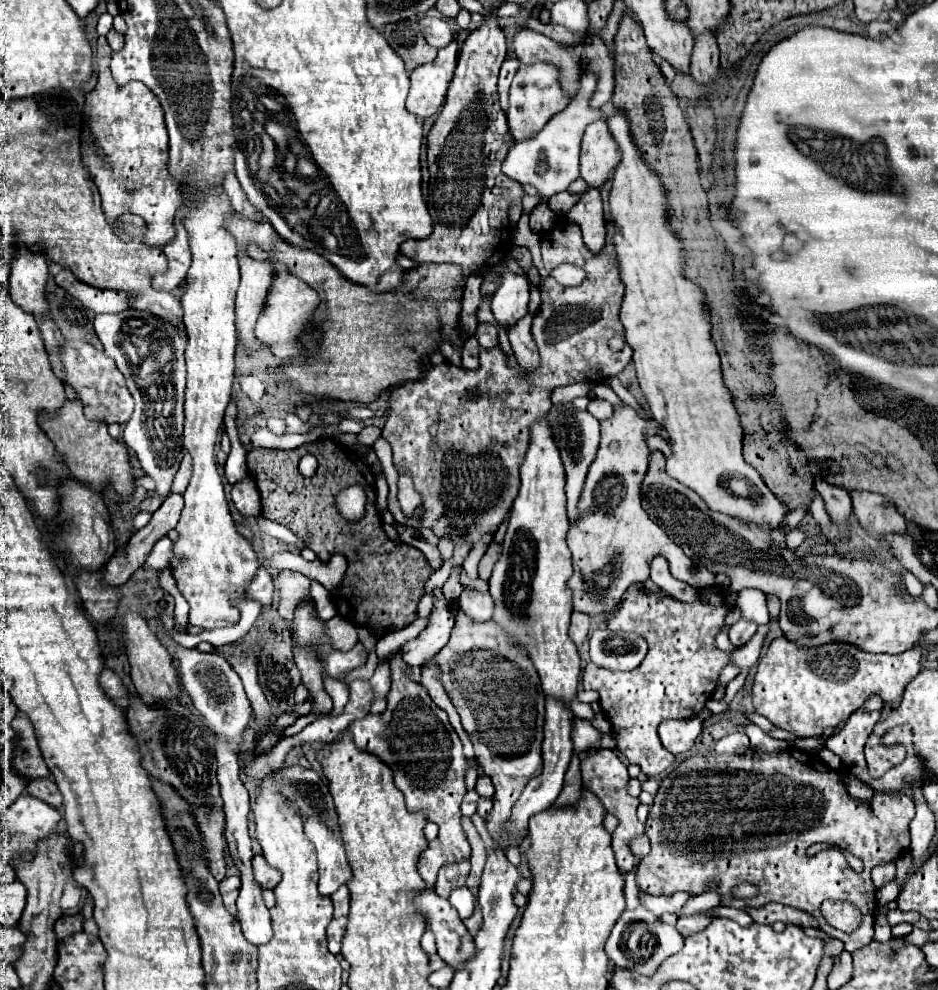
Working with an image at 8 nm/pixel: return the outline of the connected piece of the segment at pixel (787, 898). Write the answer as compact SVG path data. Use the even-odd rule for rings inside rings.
M750 748L748 752L744 752L744 754L714 754L714 752L710 752L710 754L706 754L706 756L698 754L698 756L690 756L690 758L684 760L682 764L678 764L678 768L672 770L672 772L662 780L662 784L660 784L660 788L658 788L658 794L654 796L654 804L652 804L650 814L648 814L648 820L646 820L646 834L648 834L648 838L650 838L650 842L652 842L652 850L650 850L650 854L648 854L646 858L642 858L642 860L638 862L638 866L636 866L636 882L638 882L640 890L646 892L646 894L654 894L654 896L666 894L666 896L668 896L668 894L674 894L674 892L702 894L702 892L706 892L706 890L704 890L704 882L708 882L708 878L716 878L716 880L720 882L720 888L718 888L716 892L722 894L722 906L732 906L732 908L742 908L742 910L744 910L746 906L758 908L758 906L764 906L764 904L768 904L768 902L780 902L780 904L786 904L786 906L792 906L792 908L800 908L802 912L812 914L812 916L820 922L820 928L822 928L828 936L842 940L842 942L844 942L844 950L854 952L854 950L858 950L860 946L866 946L868 942L872 942L872 936L874 936L874 910L876 910L874 892L876 892L876 888L874 888L874 884L872 884L870 870L872 870L876 864L894 860L894 858L898 858L900 854L906 852L906 848L910 846L908 824L910 824L912 818L914 818L914 800L912 800L908 794L902 794L902 792L898 792L898 794L880 794L880 792L876 792L876 794L874 794L874 800L870 800L870 802L856 800L856 798L852 798L852 796L846 792L846 786L844 786L844 780L840 778L840 774L834 772L834 770L830 770L830 768L820 760L818 754L806 754L804 750L798 750L798 748L786 748L786 750L778 752L778 754L766 754L766 752L758 752L758 750L752 750L752 748ZM816 842L828 842L828 844L834 844L834 846L838 846L838 848L842 848L842 850L852 852L854 856L858 856L858 858L864 862L864 872L862 872L862 874L856 874L856 872L848 866L844 854L832 854L832 850L826 850L826 852L808 856L808 854L806 854L806 848L808 848L810 844L816 844ZM744 882L752 882L752 884L758 886L756 898L734 898L732 890L734 890L738 884L744 884ZM826 898L846 900L846 902L852 902L854 906L858 906L858 908L862 910L862 924L860 924L860 928L858 928L856 932L852 932L852 936L850 936L850 934L844 934L844 932L840 932L840 930L836 930L836 928L832 928L832 926L824 920L824 916L820 914L820 904L822 904L822 900L826 900Z

